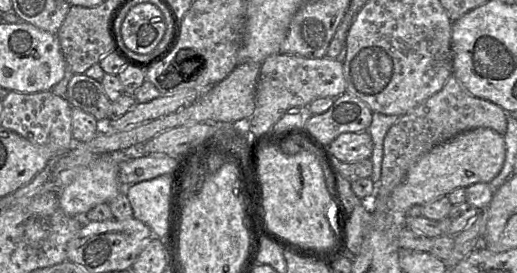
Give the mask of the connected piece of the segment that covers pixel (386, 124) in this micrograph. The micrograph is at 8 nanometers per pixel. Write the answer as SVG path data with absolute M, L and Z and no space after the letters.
M373 112L372 114L372 122L367 131L373 141L373 151L371 155L373 172L371 179L376 184L378 184L381 179L385 136L399 118L400 116L398 115L386 115L378 112Z

